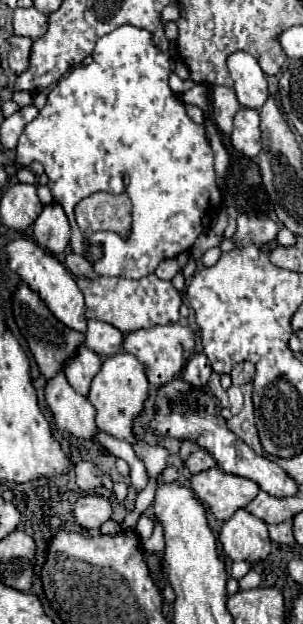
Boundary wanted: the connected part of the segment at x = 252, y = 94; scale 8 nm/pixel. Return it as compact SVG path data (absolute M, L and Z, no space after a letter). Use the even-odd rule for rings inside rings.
M238 51L230 55L228 69L230 77L234 79L234 91L238 95L240 105L248 109L260 109L270 97L270 93L266 75L262 73L258 61L252 55Z

